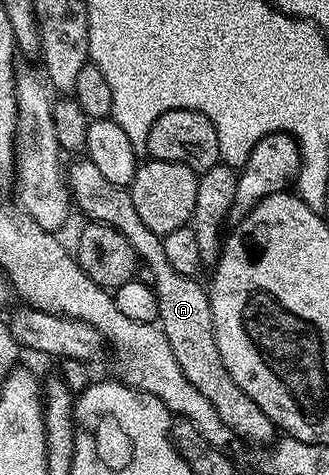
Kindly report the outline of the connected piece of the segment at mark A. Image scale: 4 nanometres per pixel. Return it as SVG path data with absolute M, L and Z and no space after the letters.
M80 160L68 166L65 176L70 197L77 210L81 210L88 219L100 224L113 226L118 232L125 234L133 246L136 256L142 260L155 275L153 289L156 294L157 310L159 311L157 323L162 328L165 338L169 338L169 347L173 350L173 358L177 358L177 366L181 366L181 374L213 402L213 410L231 428L236 437L244 436L247 440L259 444L262 440L274 441L277 436L275 423L269 419L233 382L229 370L225 370L225 362L221 362L221 350L217 350L217 338L213 330L213 314L211 313L211 297L208 289L198 284L198 279L177 274L173 264L166 257L162 237L149 230L137 215L134 209L132 196L127 188L121 188L103 177L101 170L94 166L91 160Z

